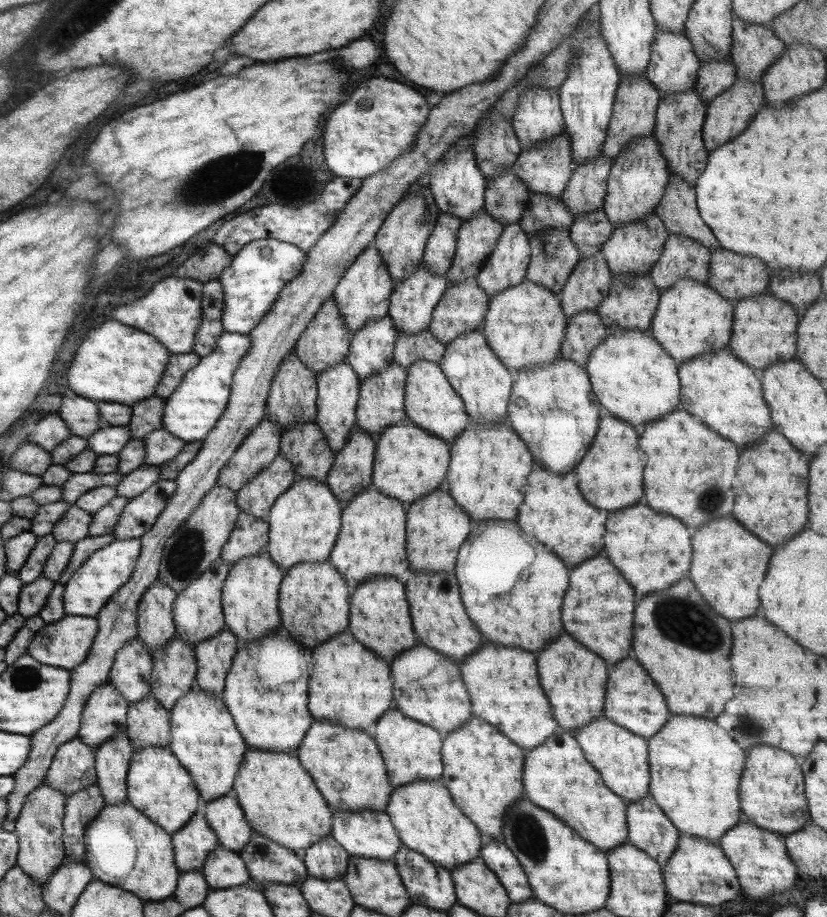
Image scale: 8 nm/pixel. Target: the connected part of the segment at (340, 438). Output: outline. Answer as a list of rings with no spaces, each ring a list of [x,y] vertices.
[[[343,362],[329,367],[322,371],[316,378],[316,415],[314,418],[315,424],[321,429],[329,449],[333,454],[339,453],[341,447],[345,445],[345,439],[349,437],[351,429],[356,426],[356,406],[359,396],[360,380],[353,372],[351,367]]]

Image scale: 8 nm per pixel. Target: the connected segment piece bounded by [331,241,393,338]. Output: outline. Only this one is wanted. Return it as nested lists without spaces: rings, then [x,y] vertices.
[[[371,241],[363,252],[351,263],[342,274],[333,290],[332,298],[339,309],[339,315],[343,319],[343,325],[347,327],[349,337],[361,329],[366,323],[381,319],[387,315],[389,297],[393,290],[393,281],[389,277],[389,271],[375,247],[374,241]]]

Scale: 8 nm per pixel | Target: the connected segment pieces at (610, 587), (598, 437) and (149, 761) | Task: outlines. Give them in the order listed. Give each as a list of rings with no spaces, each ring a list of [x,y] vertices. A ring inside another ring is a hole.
[[[593,556],[579,566],[575,566],[569,574],[569,586],[565,590],[563,606],[561,606],[561,624],[565,632],[577,642],[581,642],[593,654],[613,664],[621,658],[627,658],[631,646],[631,630],[633,630],[633,588],[625,582],[625,578],[617,572],[617,568],[603,556]]]
[[[601,407],[599,409],[599,426],[597,434],[593,438],[591,448],[583,456],[583,460],[577,464],[575,472],[579,476],[577,486],[583,498],[599,508],[599,510],[617,510],[635,504],[637,500],[643,500],[643,482],[641,482],[641,472],[645,466],[647,458],[645,454],[637,448],[637,434],[633,428],[619,418],[607,414]]]
[[[157,745],[141,747],[132,753],[126,776],[126,802],[167,834],[181,829],[201,807],[189,773],[167,747]]]

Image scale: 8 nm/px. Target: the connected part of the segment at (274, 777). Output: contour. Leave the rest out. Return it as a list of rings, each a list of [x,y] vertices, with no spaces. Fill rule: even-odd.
[[[247,748],[233,782],[233,790],[252,832],[299,855],[330,834],[332,811],[295,756]]]

